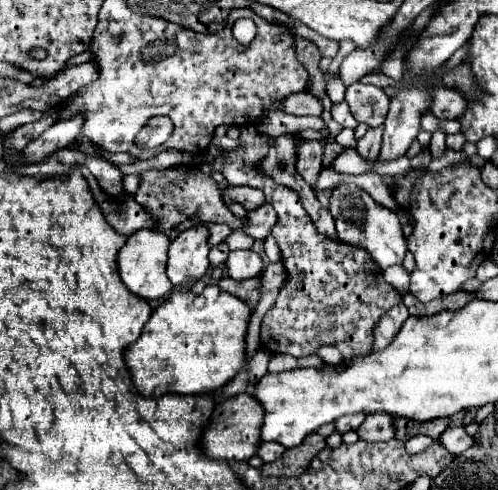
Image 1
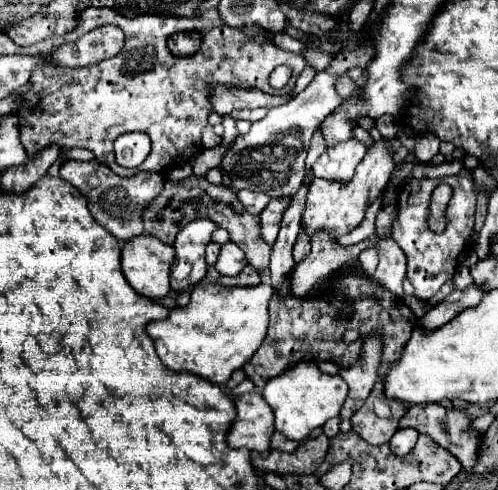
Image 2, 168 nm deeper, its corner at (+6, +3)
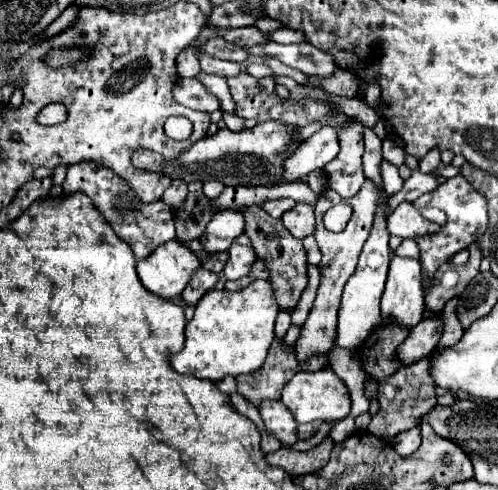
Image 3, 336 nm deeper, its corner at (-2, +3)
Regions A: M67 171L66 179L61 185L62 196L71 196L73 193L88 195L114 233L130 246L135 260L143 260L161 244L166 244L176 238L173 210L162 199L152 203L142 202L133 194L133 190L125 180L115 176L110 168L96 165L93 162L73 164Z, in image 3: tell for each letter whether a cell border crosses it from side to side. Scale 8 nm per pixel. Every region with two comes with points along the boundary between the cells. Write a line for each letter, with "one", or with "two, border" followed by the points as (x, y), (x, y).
A: one

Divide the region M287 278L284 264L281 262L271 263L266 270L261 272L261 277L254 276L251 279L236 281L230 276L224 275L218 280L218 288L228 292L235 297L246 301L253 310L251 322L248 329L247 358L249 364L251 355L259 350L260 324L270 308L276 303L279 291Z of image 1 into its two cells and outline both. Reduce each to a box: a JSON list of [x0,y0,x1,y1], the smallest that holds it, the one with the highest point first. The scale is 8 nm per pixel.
[[246,262,287,365],[218,275,261,309]]

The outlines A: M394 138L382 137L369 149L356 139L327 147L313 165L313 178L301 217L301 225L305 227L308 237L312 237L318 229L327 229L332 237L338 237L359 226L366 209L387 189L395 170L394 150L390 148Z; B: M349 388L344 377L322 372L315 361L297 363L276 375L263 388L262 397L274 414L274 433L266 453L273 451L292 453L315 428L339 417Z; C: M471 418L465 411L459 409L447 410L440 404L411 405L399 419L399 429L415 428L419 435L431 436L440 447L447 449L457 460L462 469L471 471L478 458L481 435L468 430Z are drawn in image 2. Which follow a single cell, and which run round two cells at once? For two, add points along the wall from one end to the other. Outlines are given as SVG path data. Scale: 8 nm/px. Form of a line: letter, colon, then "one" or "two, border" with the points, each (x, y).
A: two, border (369, 149), (363, 155), (349, 179), (342, 181), (340, 179), (313, 177)
B: two, border (274, 431), (279, 431), (289, 439), (300, 442)
C: one

